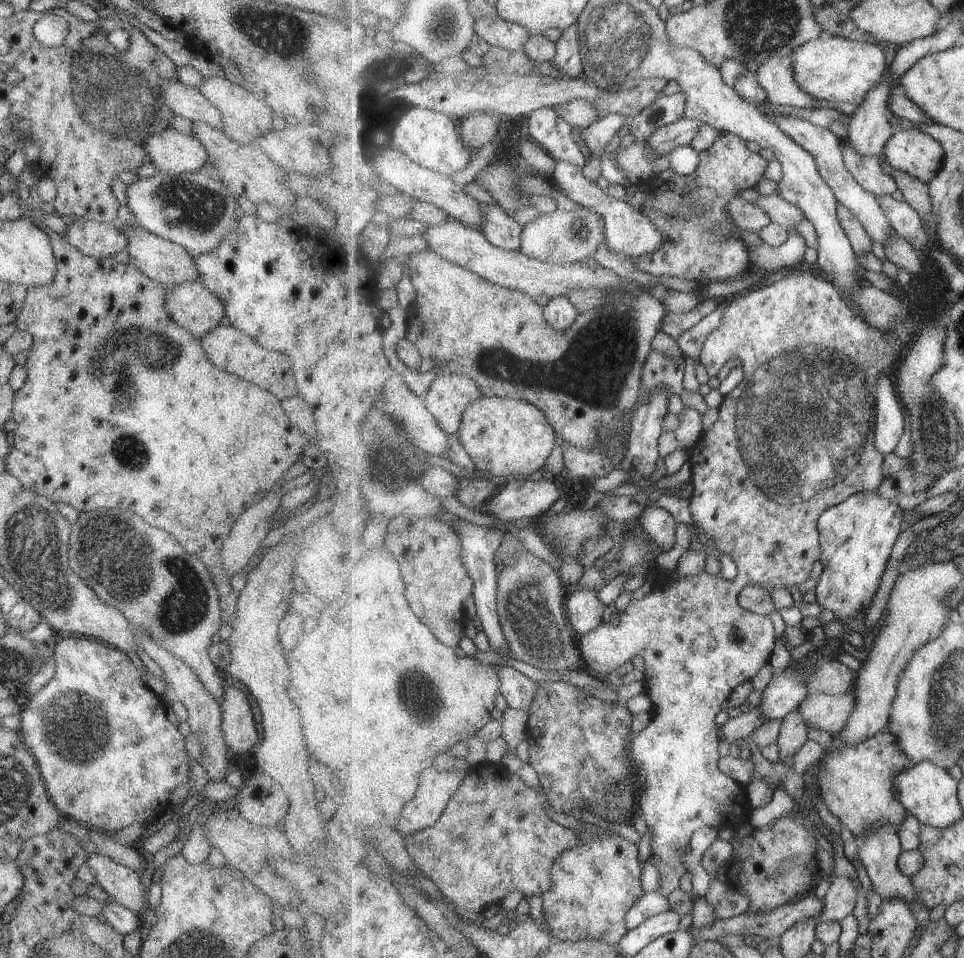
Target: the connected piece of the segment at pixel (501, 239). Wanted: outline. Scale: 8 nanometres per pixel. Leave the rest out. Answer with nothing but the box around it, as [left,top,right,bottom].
[482,206,525,252]

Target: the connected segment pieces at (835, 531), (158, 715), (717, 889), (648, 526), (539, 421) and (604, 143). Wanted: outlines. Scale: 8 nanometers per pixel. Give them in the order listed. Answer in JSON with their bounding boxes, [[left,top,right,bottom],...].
[[815,491,905,620],[19,638,190,832],[704,876,749,922],[639,507,677,552],[459,397,557,482],[581,113,627,159]]

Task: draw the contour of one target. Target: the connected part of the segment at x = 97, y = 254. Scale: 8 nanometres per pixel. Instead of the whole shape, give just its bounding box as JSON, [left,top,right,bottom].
[62,219,128,259]

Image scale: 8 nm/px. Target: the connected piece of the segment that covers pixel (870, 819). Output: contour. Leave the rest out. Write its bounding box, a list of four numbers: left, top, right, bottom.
[819,730,912,836]

